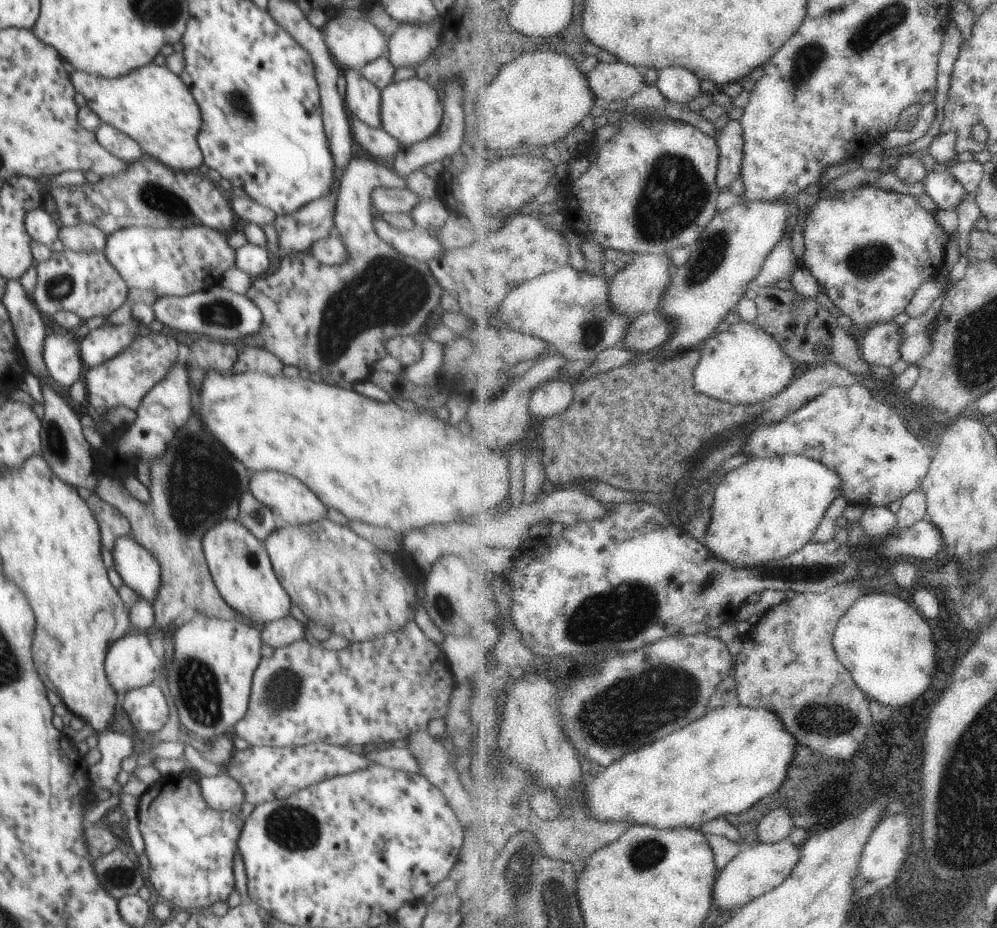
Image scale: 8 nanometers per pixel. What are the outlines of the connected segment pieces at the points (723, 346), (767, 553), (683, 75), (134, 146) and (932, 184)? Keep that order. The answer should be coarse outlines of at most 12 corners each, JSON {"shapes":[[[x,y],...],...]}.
{"shapes":[[[759,323],[706,340],[700,393],[756,405],[785,392],[797,362]],[[800,455],[715,489],[709,548],[742,567],[811,544],[845,486]],[[667,67],[656,86],[672,102],[703,95],[700,78],[685,67]],[[102,122],[97,142],[117,158],[135,162],[144,154],[130,136]],[[944,168],[928,171],[924,190],[941,210],[968,194]]]}

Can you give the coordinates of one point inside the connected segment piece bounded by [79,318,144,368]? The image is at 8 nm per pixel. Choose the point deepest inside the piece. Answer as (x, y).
(105, 340)

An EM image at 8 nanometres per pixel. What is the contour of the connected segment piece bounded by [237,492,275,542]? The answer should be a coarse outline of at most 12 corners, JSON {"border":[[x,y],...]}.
{"border":[[248,492],[239,503],[237,521],[257,540],[275,528],[271,514]]}

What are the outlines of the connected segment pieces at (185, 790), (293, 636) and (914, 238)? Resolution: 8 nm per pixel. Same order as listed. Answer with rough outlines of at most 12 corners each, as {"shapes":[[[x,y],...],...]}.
{"shapes":[[[197,774],[138,799],[147,884],[198,912],[235,891],[245,821]],[[291,615],[261,627],[265,650],[305,639],[305,627]],[[867,185],[812,208],[801,263],[871,329],[938,277],[949,234]]]}

